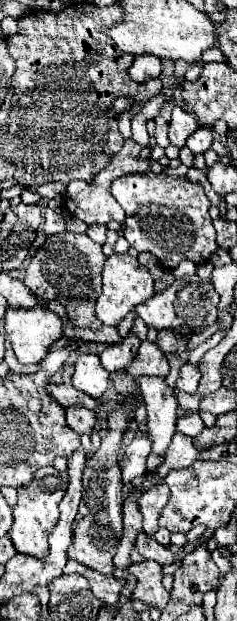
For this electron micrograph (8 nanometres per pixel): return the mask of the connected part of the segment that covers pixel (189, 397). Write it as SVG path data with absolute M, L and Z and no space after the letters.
M177 390L177 400L179 400L179 404L181 404L187 412L197 412L201 396L203 396L203 392L197 392L197 394L185 394L185 392L179 392L179 390Z

